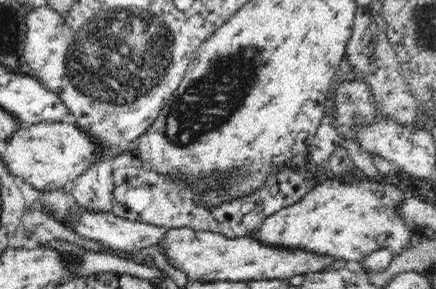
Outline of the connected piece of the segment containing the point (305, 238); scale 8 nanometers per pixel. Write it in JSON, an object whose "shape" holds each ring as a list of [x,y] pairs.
{"shape":[[[361,175],[356,179],[342,179],[326,176],[295,204],[272,216],[265,218],[263,224],[249,237],[259,243],[283,249],[299,249],[305,252],[317,253],[333,257],[335,260],[345,260],[355,267],[373,251],[388,248],[398,254],[412,244],[413,229],[408,219],[407,204],[401,199],[404,193],[396,186],[390,186],[388,179],[376,175]]]}

